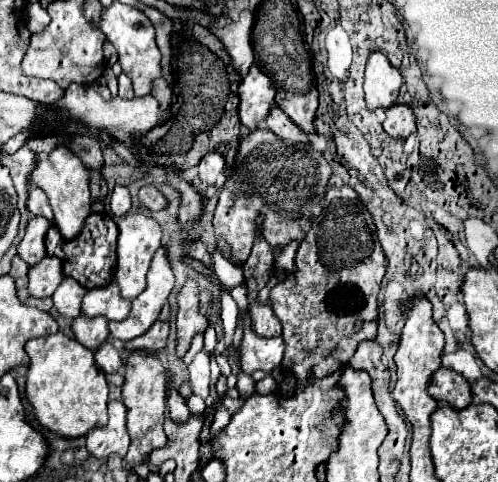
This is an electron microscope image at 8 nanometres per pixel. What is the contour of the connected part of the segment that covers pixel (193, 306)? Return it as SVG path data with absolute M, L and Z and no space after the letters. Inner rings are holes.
M189 278L185 286L177 294L177 346L175 354L177 358L183 358L189 350L193 338L197 334L203 334L209 326L207 318L199 314L199 282L195 278Z

